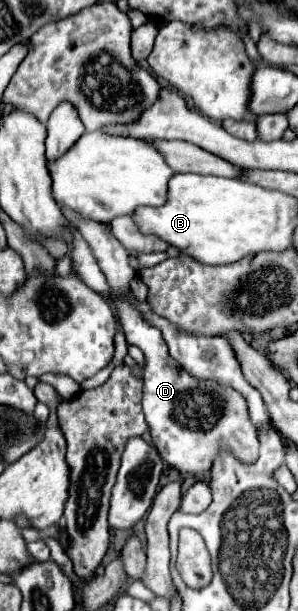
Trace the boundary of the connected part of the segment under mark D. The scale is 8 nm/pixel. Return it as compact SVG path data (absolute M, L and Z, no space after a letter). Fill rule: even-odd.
M63 209L65 217L71 225L79 229L83 239L93 249L101 271L105 273L111 287L111 303L117 309L119 325L125 333L127 343L137 345L145 355L145 371L143 371L143 413L149 425L149 435L159 455L169 467L177 469L185 477L209 479L213 457L221 453L221 449L229 449L239 461L253 463L257 461L257 427L249 421L249 409L245 405L245 397L241 397L235 389L225 385L217 385L217 381L205 381L197 377L189 377L173 357L169 357L169 349L161 331L149 325L137 305L129 301L129 283L137 275L133 267L129 267L129 253L123 245L111 235L109 225L93 223L89 219L77 217L77 213Z

